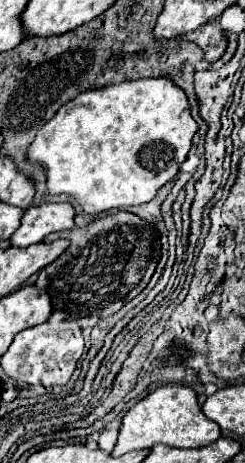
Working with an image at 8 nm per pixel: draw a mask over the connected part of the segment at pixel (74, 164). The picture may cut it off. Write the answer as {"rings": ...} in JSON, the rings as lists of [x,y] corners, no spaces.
{"rings":[[[171,79],[123,81],[89,89],[65,103],[55,117],[39,129],[29,147],[29,161],[39,161],[47,167],[47,189],[51,195],[71,195],[81,203],[85,213],[97,215],[151,201],[157,191],[179,173],[179,165],[187,159],[195,131],[197,123],[191,117],[187,95]]]}

